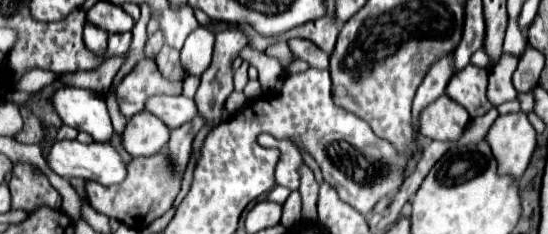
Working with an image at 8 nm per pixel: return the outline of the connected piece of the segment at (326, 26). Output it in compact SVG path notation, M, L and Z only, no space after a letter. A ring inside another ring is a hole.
M320 17L316 21L310 21L302 27L296 27L294 31L288 31L286 35L280 35L278 39L280 41L288 41L288 39L308 39L312 43L316 43L322 51L326 53L332 53L334 45L336 45L336 37L338 37L338 25L336 25L336 19L326 19L326 17Z

